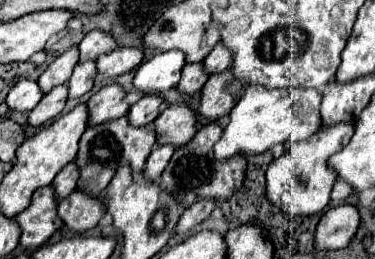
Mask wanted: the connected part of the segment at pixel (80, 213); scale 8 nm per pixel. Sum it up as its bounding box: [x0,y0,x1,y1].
[58,189,104,235]

